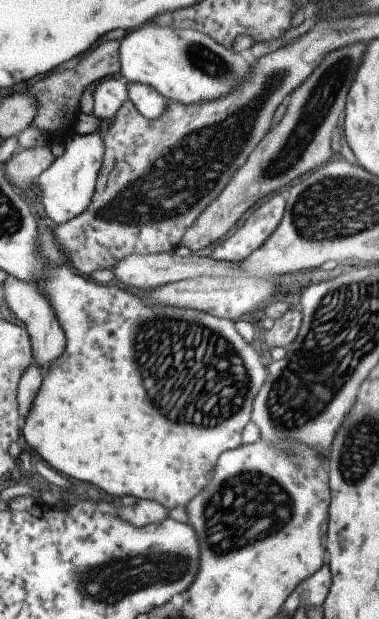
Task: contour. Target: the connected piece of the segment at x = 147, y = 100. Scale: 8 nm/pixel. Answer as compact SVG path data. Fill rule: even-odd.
M125 81L127 99L144 118L158 118L166 110L167 98L158 94L154 88L138 82Z

